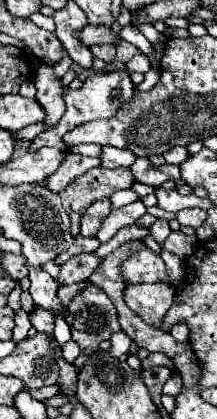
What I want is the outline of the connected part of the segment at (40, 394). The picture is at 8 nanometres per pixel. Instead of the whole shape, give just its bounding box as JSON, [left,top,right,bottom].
[29,386,59,400]

